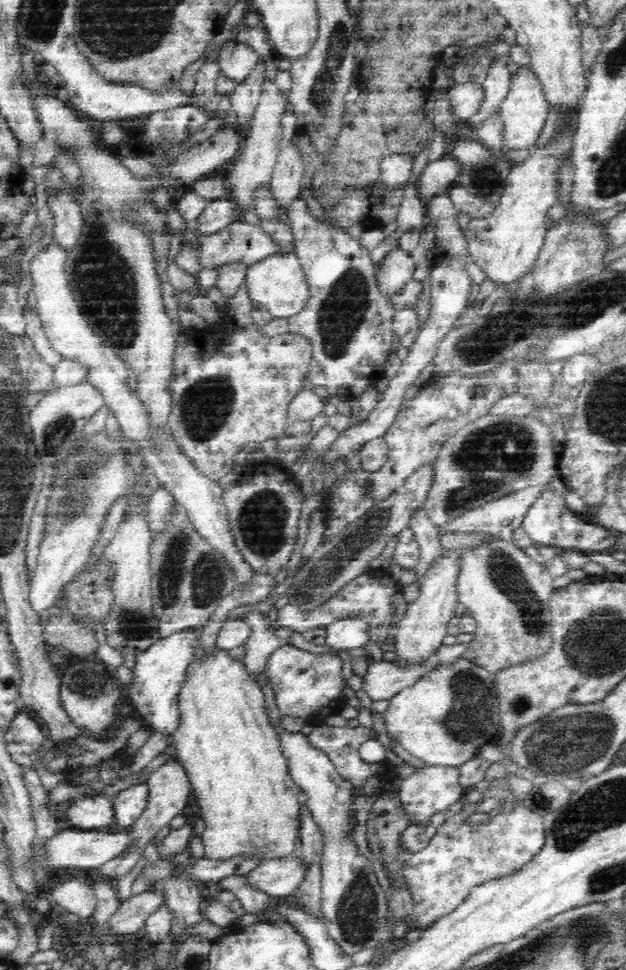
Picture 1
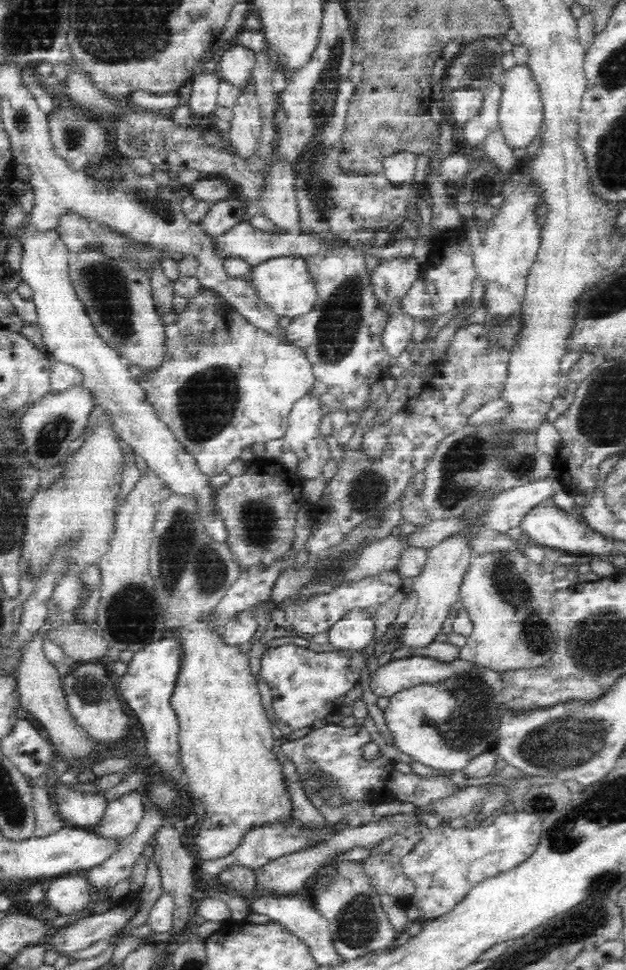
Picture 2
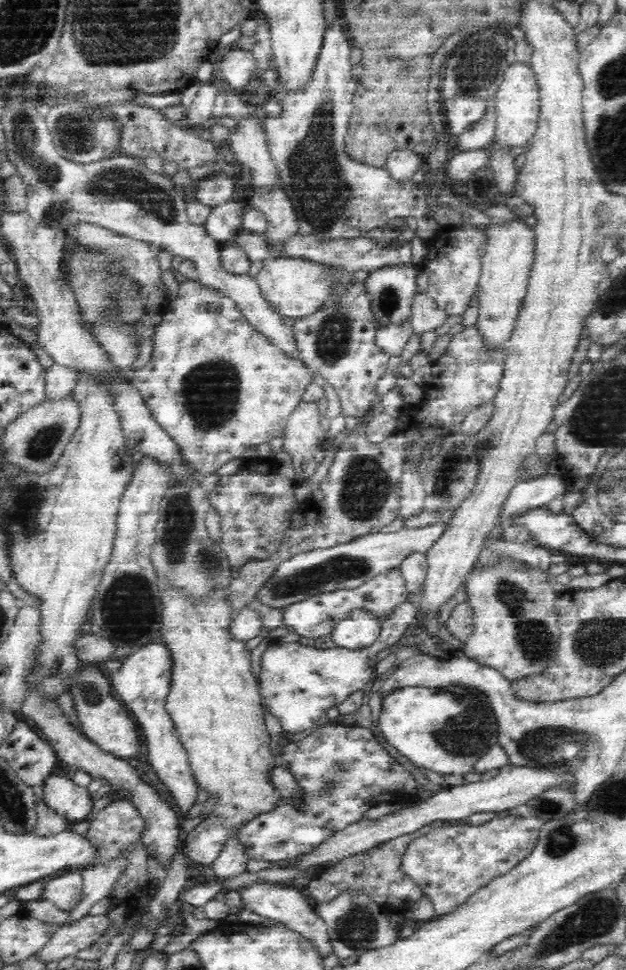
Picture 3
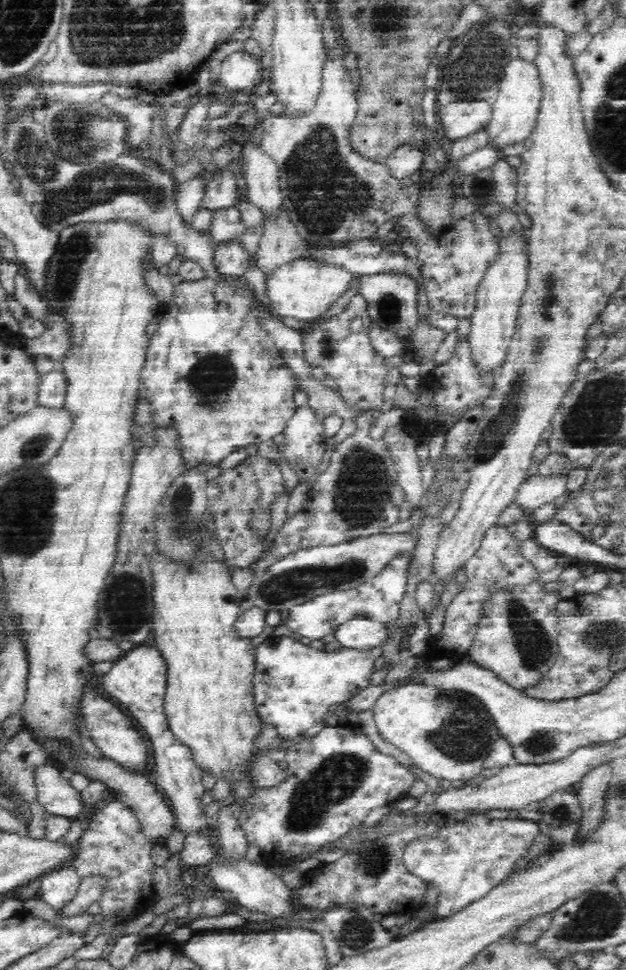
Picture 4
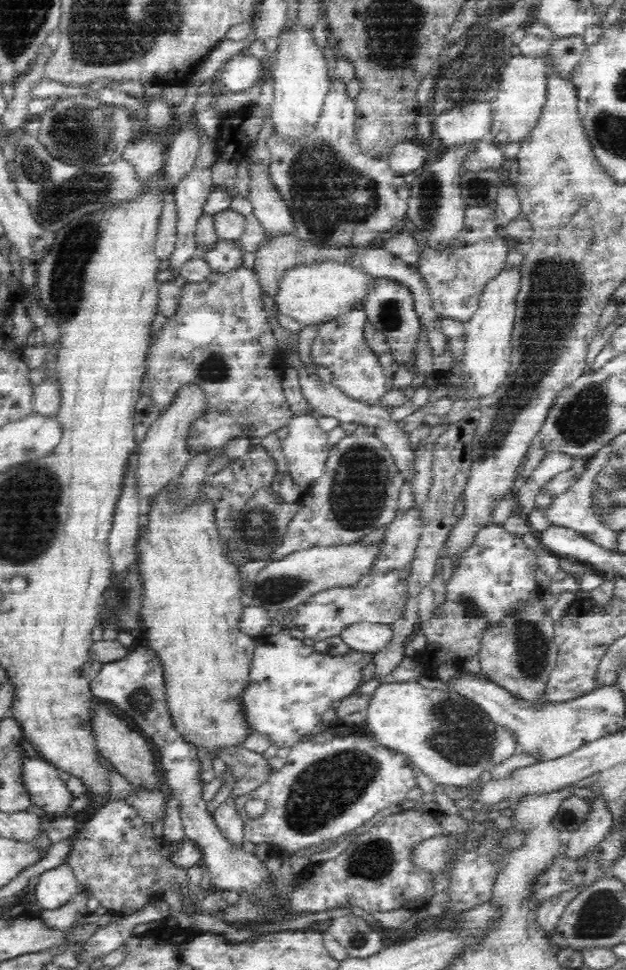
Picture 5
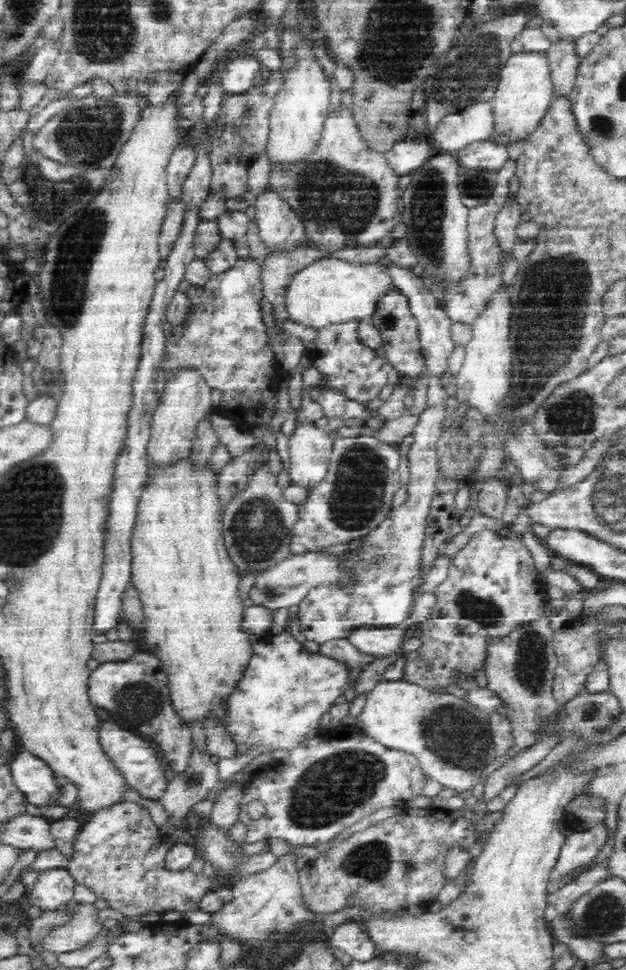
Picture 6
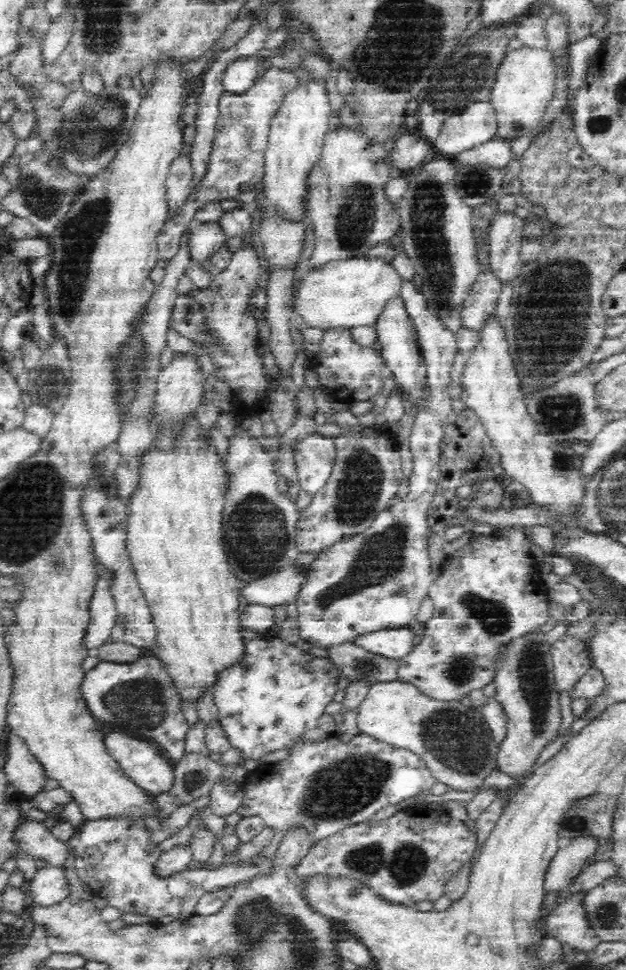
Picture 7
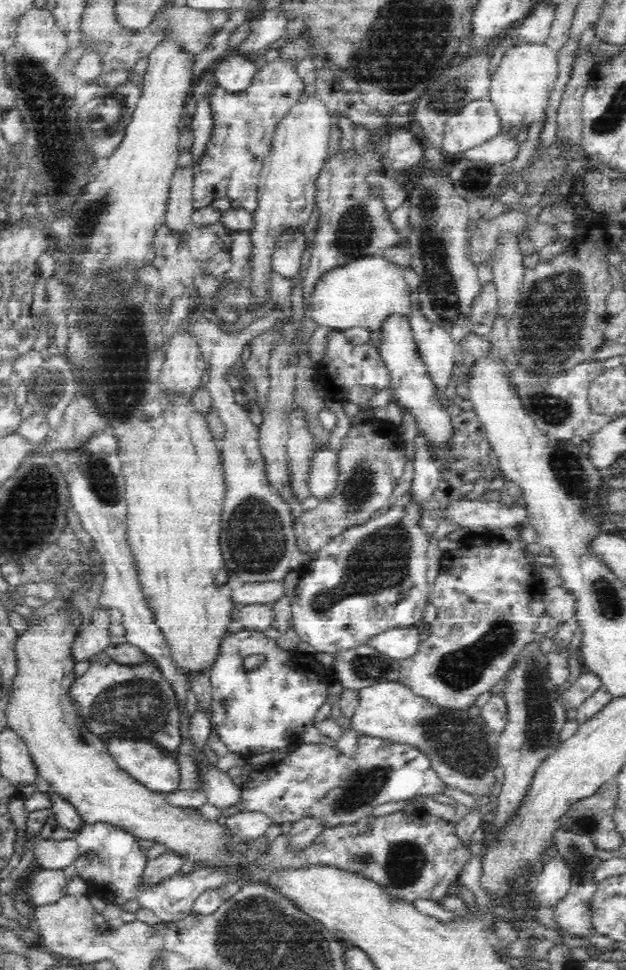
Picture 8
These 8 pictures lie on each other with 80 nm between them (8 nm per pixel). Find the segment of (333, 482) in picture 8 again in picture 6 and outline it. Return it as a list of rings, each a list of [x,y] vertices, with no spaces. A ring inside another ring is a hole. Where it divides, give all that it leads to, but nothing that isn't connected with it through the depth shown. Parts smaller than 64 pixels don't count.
[[[295,423],[295,429],[289,440],[289,453],[291,458],[291,470],[289,472],[292,483],[312,492],[328,474],[330,468],[330,456],[333,450],[333,439],[328,437],[325,430],[315,424],[300,425]]]

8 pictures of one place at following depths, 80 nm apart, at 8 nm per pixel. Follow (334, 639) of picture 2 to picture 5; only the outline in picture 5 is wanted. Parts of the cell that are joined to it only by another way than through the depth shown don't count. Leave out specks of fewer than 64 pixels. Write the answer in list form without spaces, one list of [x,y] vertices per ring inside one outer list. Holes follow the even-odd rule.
[[[358,623],[344,631],[341,637],[360,654],[373,655],[390,646],[394,628],[385,624]]]

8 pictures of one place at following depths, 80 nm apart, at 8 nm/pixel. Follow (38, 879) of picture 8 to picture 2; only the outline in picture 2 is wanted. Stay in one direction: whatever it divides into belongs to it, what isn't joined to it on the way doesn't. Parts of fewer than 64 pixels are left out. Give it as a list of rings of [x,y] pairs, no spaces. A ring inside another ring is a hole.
[[[67,873],[56,876],[46,888],[45,901],[62,913],[76,912],[82,907],[89,907],[86,881],[82,876]]]

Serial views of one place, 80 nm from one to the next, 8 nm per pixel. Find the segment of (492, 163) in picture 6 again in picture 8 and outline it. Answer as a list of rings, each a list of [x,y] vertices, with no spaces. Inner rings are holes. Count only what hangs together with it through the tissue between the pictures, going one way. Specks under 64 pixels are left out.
[[[500,131],[494,134],[494,136],[490,136],[488,140],[484,140],[482,144],[469,148],[458,156],[509,164],[516,158],[516,154],[520,152],[520,144],[516,140],[516,135],[510,136]]]

